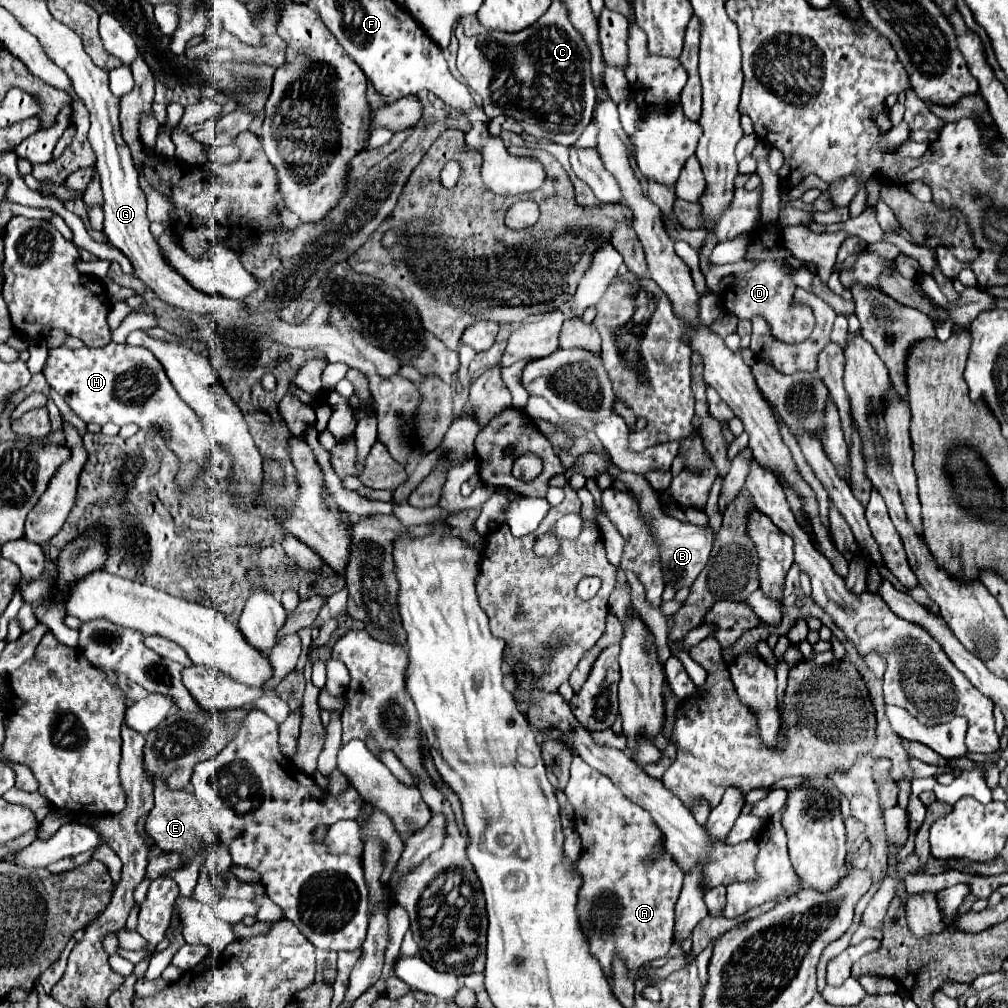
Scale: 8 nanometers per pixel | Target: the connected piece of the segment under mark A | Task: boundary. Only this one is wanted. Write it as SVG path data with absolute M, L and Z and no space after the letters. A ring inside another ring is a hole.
M576 755L564 793L574 807L574 829L582 839L582 855L576 865L582 877L578 917L590 953L600 961L608 979L612 979L614 955L626 963L628 971L666 957L672 947L674 905L684 873L666 851L660 851L658 825L640 805L628 801L608 775L598 773Z

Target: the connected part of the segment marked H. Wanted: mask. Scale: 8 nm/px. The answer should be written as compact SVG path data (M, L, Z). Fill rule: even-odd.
M108 343L98 349L82 347L78 351L54 347L48 351L42 373L48 385L64 397L84 423L114 423L118 427L134 423L140 429L158 429L166 447L178 457L180 469L176 473L176 487L180 493L192 489L196 479L208 469L206 461L212 453L212 445L204 427L196 413L180 399L152 351L124 343Z

